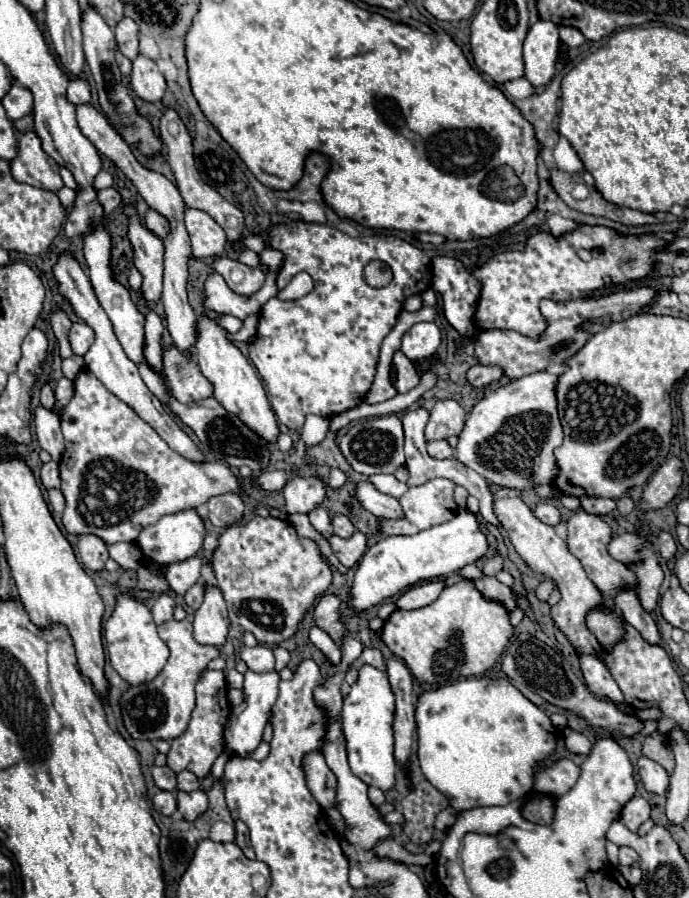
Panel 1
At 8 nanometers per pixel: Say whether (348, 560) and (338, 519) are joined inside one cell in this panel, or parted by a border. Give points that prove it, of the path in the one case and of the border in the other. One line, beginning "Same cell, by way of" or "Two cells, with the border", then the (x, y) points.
Two cells, with the border (334, 533), (337, 534), (337, 536), (340, 536), (341, 538), (349, 538), (349, 536), (352, 536), (356, 532), (356, 530)

